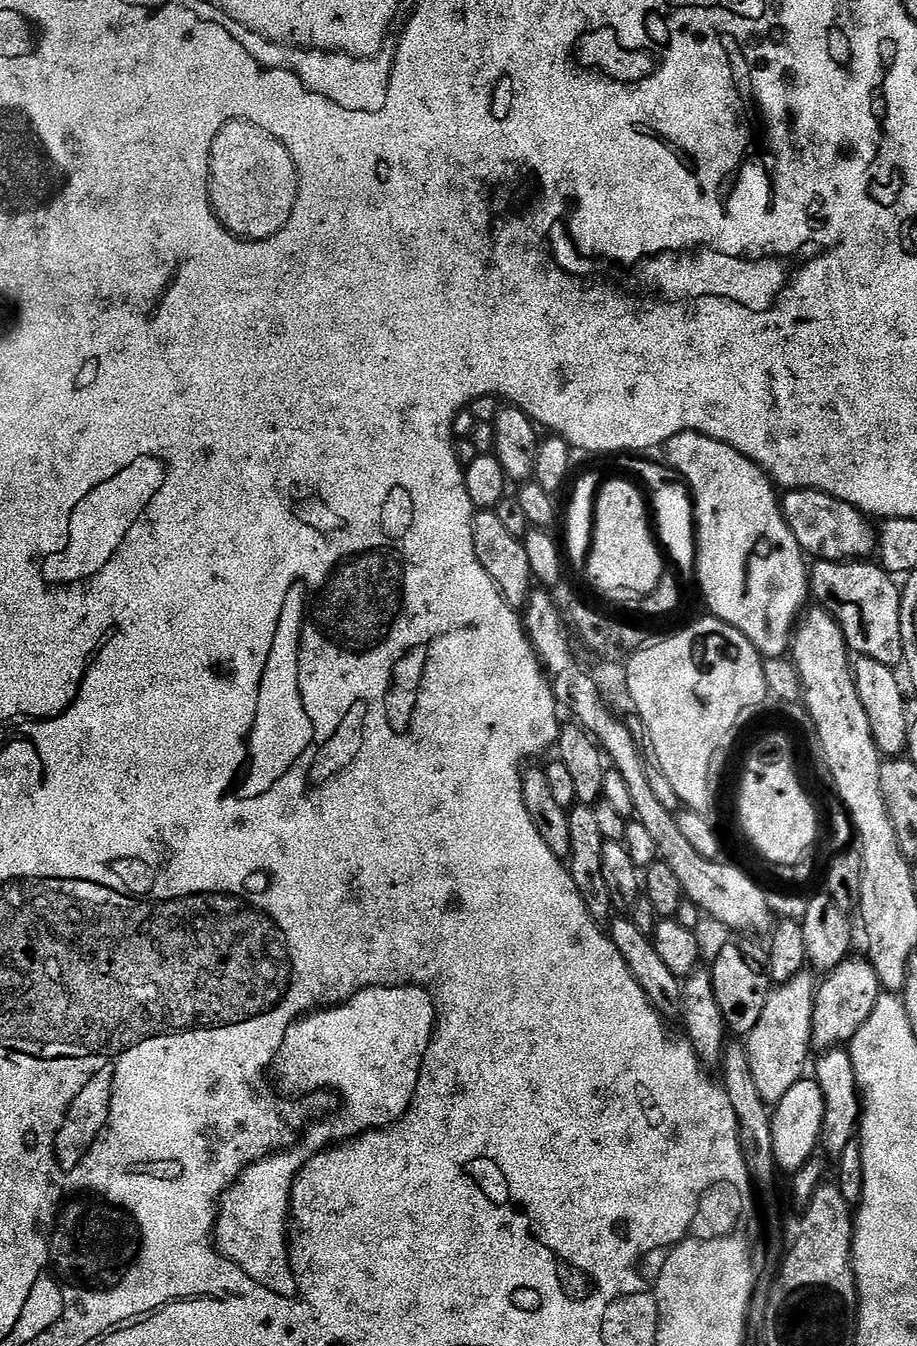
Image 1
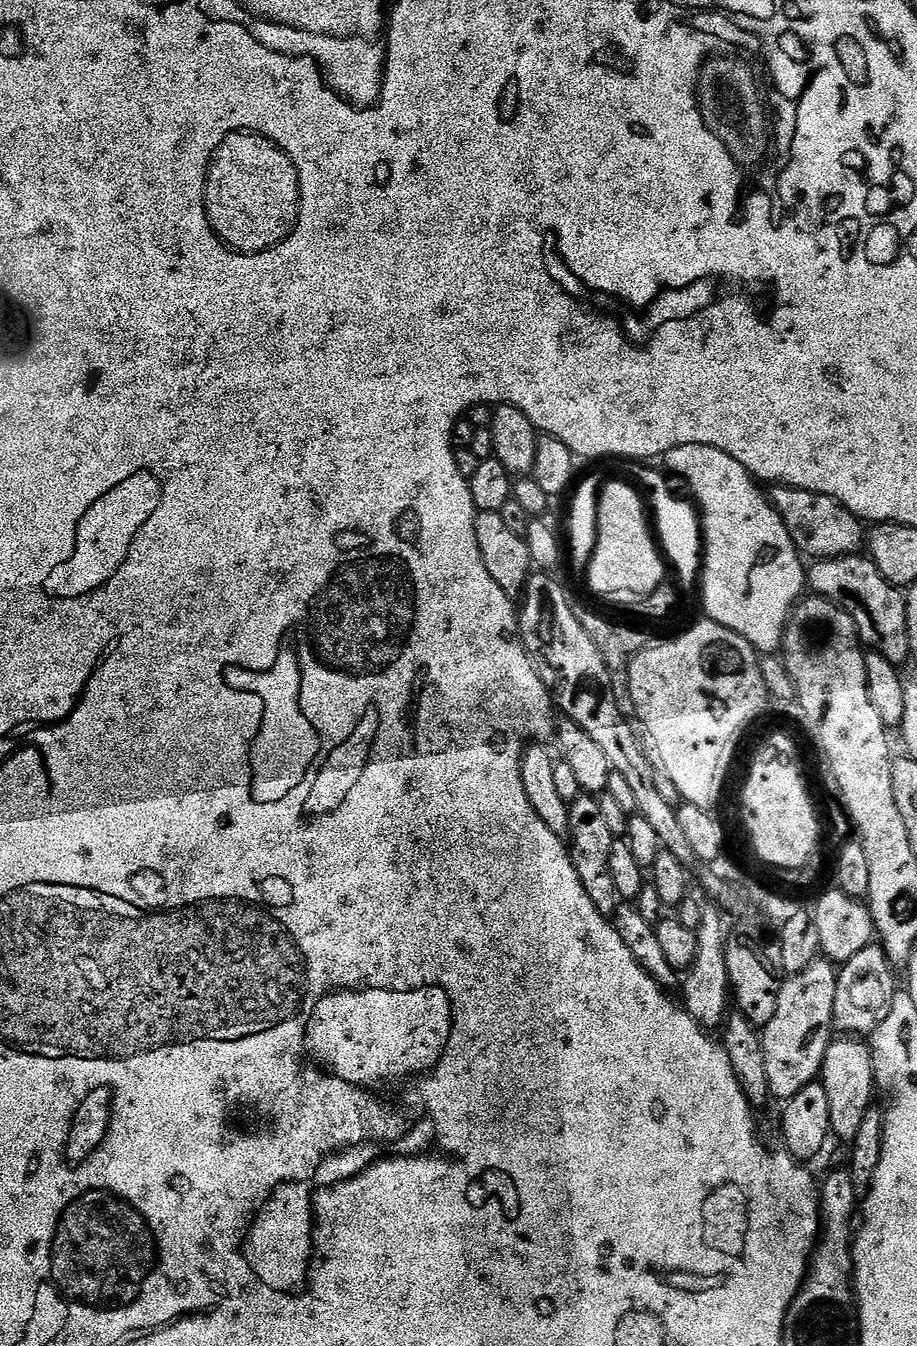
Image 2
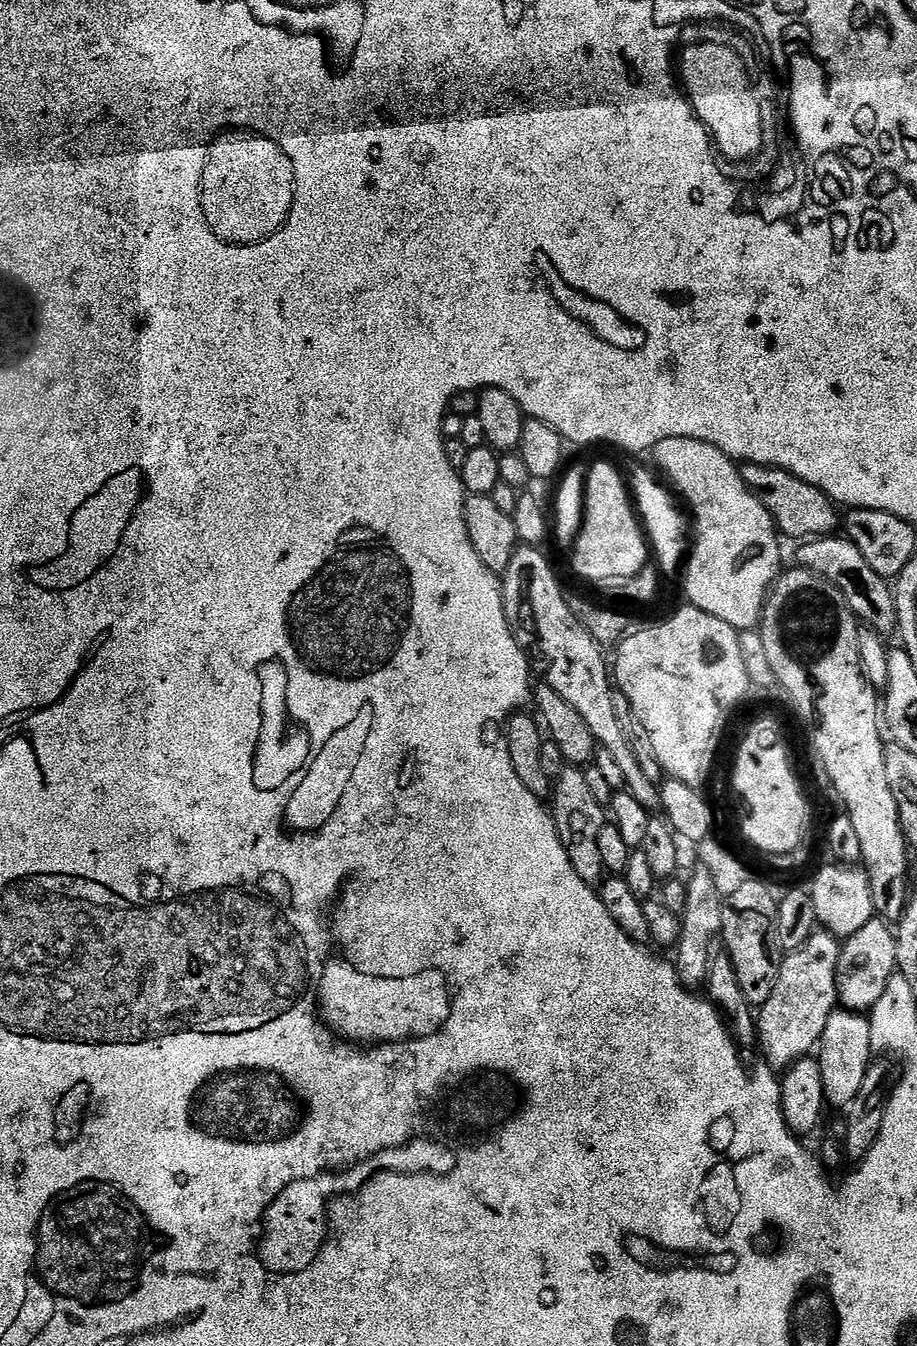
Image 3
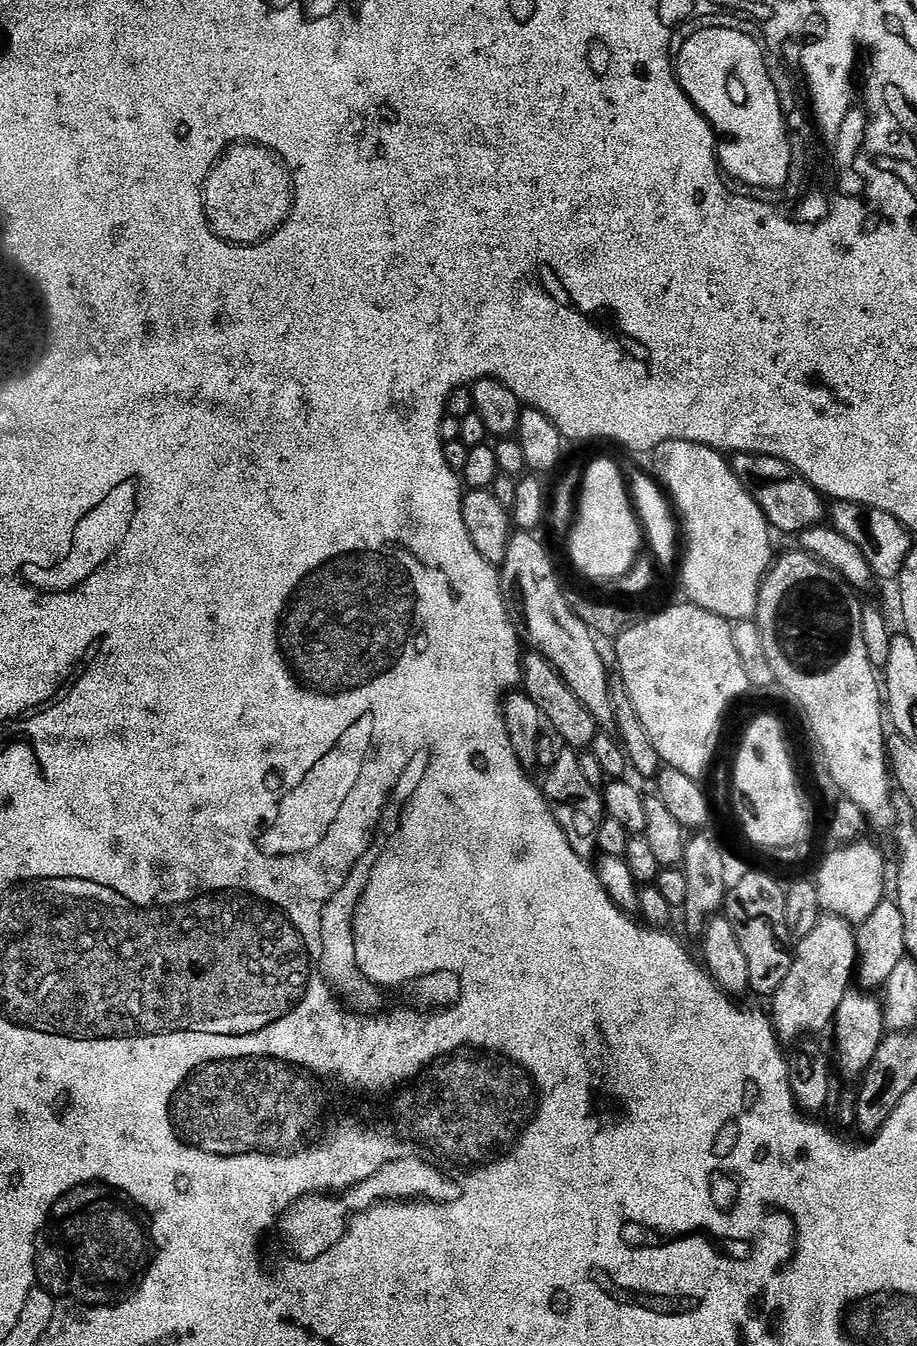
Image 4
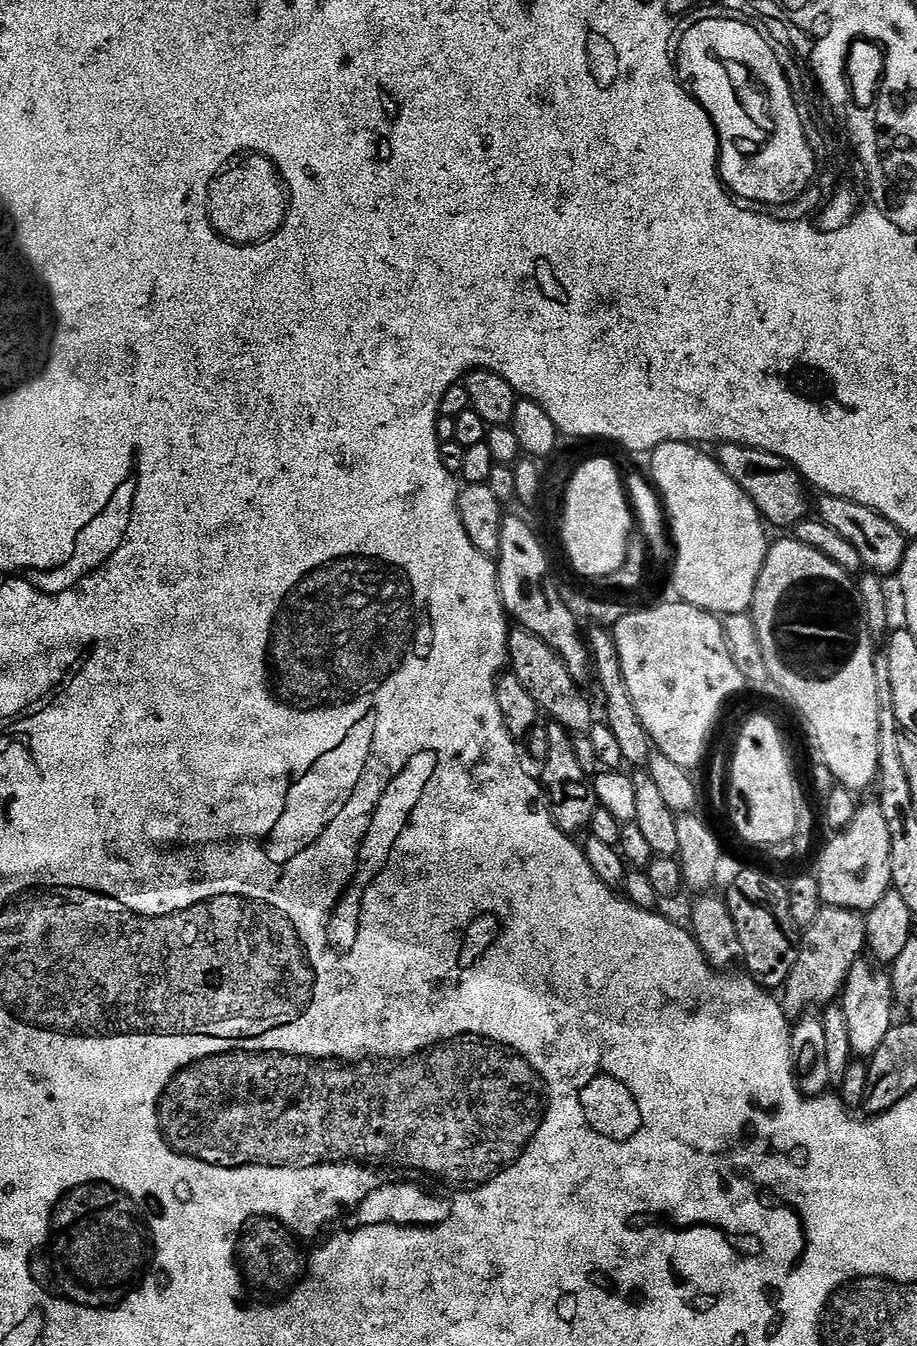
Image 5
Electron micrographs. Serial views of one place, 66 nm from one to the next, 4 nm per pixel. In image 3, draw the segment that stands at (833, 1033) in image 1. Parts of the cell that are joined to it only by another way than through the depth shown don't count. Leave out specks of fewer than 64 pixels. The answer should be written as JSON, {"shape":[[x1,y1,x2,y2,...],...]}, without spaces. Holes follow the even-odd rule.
{"shape":[[874,918,858,930,858,934,847,937,840,950,840,962,836,975,836,994,839,1003,850,1012,867,1013,886,994,897,975,896,935,893,925,883,918]]}

